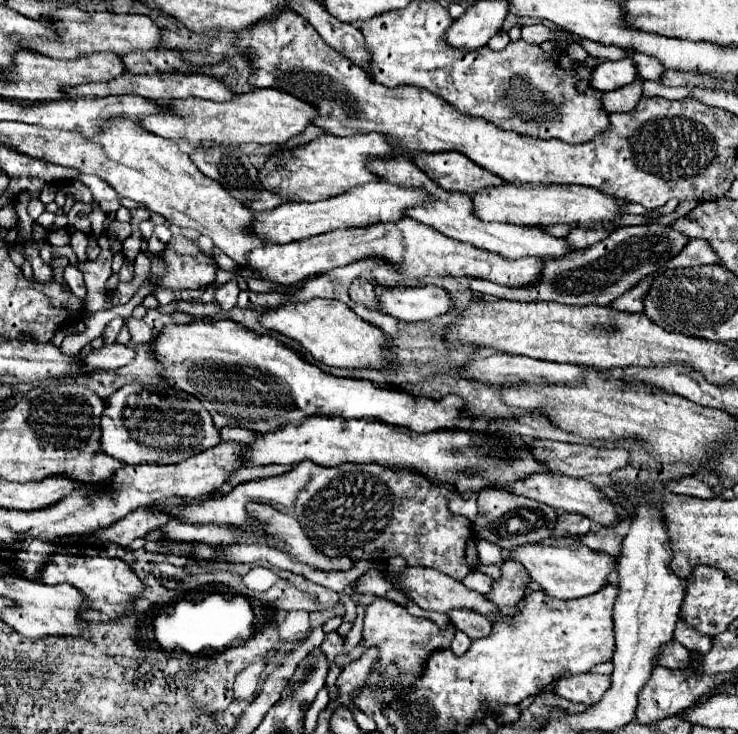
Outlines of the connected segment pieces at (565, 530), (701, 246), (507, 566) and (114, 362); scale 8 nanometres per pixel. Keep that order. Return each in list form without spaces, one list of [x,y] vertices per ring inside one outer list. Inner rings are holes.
[[[559,513],[559,523],[555,525],[555,535],[583,535],[589,533],[589,517],[581,513]]]
[[[695,239],[695,241],[689,241],[679,255],[675,255],[671,261],[667,261],[659,269],[667,271],[667,269],[679,269],[679,267],[689,267],[689,265],[693,267],[693,265],[705,265],[705,263],[719,263],[717,255],[711,251],[707,241]]]
[[[505,561],[501,571],[503,571],[501,579],[493,581],[491,593],[487,593],[485,597],[491,599],[497,605],[513,607],[513,605],[517,605],[521,601],[521,597],[527,591],[527,587],[525,587],[529,583],[527,571],[515,561]]]
[[[113,343],[113,345],[103,345],[101,349],[91,351],[83,361],[87,367],[109,371],[109,369],[119,369],[123,365],[129,365],[133,359],[135,359],[133,347]]]

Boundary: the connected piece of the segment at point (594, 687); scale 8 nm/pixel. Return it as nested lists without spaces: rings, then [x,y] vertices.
[[[563,673],[553,683],[555,693],[559,697],[565,697],[573,703],[587,703],[587,705],[599,701],[599,697],[607,691],[609,685],[611,685],[609,675],[595,675],[595,673],[579,673],[579,675]]]

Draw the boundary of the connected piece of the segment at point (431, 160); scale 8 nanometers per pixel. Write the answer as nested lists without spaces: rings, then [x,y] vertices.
[[[457,151],[439,155],[413,153],[411,157],[415,159],[417,167],[445,191],[461,191],[475,195],[475,191],[499,187],[499,183],[505,183],[503,179],[499,179],[499,175],[493,175],[491,171],[479,167]]]

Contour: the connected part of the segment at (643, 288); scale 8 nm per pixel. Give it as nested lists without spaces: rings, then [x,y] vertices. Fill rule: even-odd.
[[[655,271],[655,273],[647,275],[647,277],[643,277],[635,287],[631,287],[623,295],[619,295],[611,303],[611,307],[619,309],[619,311],[625,311],[625,313],[641,313],[643,311],[643,295],[647,295],[649,283],[651,283],[651,279],[655,279],[655,275],[659,275],[659,273]]]

